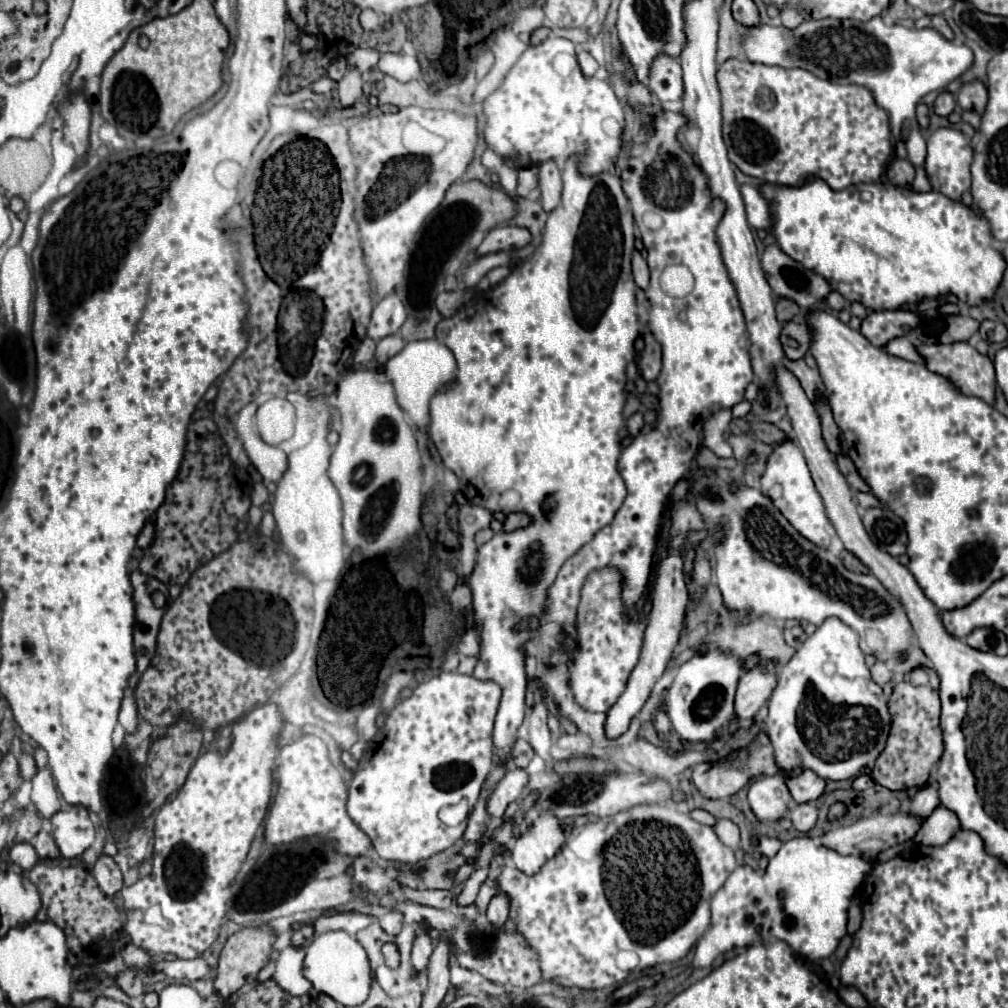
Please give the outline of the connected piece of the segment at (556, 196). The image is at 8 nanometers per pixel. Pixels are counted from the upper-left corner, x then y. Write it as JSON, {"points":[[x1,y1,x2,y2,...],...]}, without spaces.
{"points":[[541,162,539,166,539,190,541,190,541,204,545,212,557,208,561,202,561,172,557,162]]}

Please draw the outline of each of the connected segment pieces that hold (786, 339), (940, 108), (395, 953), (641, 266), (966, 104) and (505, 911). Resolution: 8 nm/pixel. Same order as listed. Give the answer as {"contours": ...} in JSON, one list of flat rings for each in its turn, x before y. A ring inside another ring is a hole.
{"contours":[[[793,320,783,326,781,344,789,360,801,360,807,354,811,340,813,340,813,330,805,322]],[[941,92,933,104,937,116,949,116,955,110,955,98,949,92]],[[393,942,383,944,383,956,385,956,385,964,391,968,399,966,399,950,397,946,393,946]],[[633,252,633,276,635,276,635,284,641,290,649,288,649,268,639,252]],[[981,82,965,84,957,96,957,104,961,110,975,110,981,114,987,106,987,88]],[[497,892,487,908,487,918,489,922,493,922,495,926,503,926,505,920,509,916,509,896,505,892]]]}

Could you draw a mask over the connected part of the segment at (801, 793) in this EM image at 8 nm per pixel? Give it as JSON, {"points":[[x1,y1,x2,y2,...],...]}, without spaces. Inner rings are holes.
{"points":[[803,770,801,776,787,778,785,780,791,796,795,802,805,804,805,802,815,802,823,792,825,792,825,780,819,778,811,770]]}

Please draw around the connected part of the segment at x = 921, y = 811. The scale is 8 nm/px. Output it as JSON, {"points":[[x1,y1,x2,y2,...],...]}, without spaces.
{"points":[[927,784,923,788,917,790,917,794,913,796,913,804,911,804,911,812,921,816,923,820,933,812,933,808,939,806,939,796,937,796,937,788,933,784]]}

